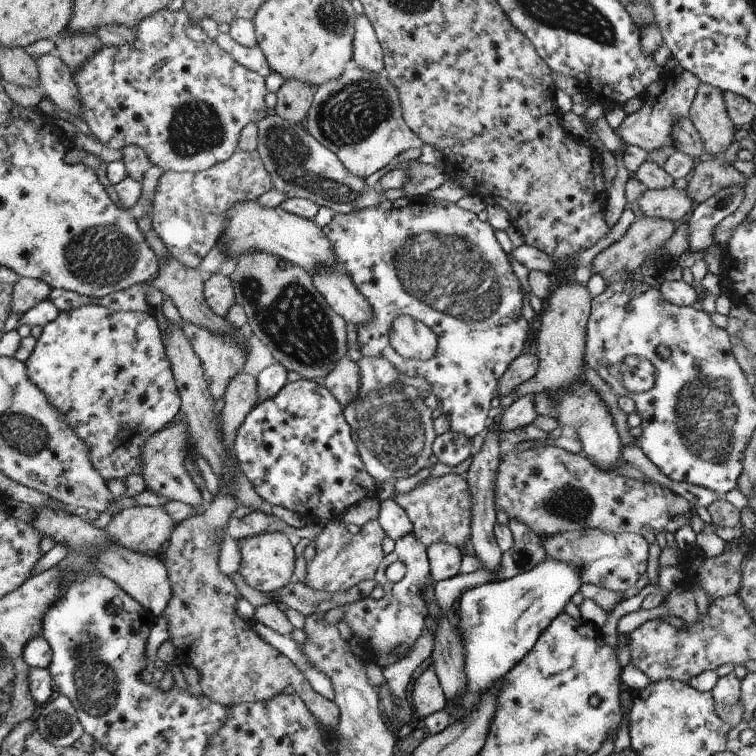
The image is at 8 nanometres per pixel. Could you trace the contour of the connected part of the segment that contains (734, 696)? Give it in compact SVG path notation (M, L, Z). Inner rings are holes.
M734 672L718 679L711 690L712 698L716 702L716 714L728 722L728 726L736 726L742 722L744 706L740 700L741 680Z

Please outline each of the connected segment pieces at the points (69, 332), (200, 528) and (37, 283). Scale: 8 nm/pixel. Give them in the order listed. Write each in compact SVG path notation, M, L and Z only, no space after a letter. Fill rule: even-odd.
M86 303L76 310L60 311L58 318L50 324L43 326L42 333L36 341L36 345L32 350L28 359L24 362L27 366L28 376L32 379L32 382L36 386L40 387L40 390L44 391L48 402L60 410L68 422L68 426L78 434L78 438L82 438L82 442L88 446L88 450L91 450L92 466L100 472L102 478L108 478L108 481L113 479L121 479L126 482L126 478L133 474L142 474L142 448L146 444L146 440L150 436L154 436L156 433L160 433L160 430L164 430L165 426L172 421L176 414L181 411L181 398L178 394L178 388L176 388L176 382L174 382L174 376L168 360L168 355L165 351L163 338L158 329L158 323L156 323L155 316L152 313L140 312L140 311L111 311L108 307L95 305L92 303Z
M219 484L218 493L214 494L212 502L200 515L180 521L174 527L164 561L173 594L168 606L161 614L168 620L169 640L173 642L178 654L182 654L184 665L197 668L201 675L199 682L201 693L212 702L228 706L233 703L244 704L244 702L270 700L272 696L280 694L286 686L292 685L296 694L306 703L308 710L314 714L319 723L335 730L339 723L338 705L314 691L300 669L288 657L260 638L236 612L236 602L242 598L242 595L231 577L220 572L218 557L220 556L220 536L225 533L225 526L231 519L232 512L240 505L241 503L230 494L228 486Z
M20 277L15 285L14 297L12 298L12 314L24 314L39 302L46 301L52 292L52 287L43 280L30 277Z

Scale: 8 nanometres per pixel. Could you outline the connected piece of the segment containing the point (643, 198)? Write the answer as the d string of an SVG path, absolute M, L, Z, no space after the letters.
M675 187L648 189L639 197L638 204L642 216L672 220L679 224L688 218L695 203L685 189Z

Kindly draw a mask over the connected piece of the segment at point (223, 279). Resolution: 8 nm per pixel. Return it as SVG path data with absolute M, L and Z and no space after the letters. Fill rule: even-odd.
M222 273L212 274L206 280L203 288L205 304L218 314L218 317L225 318L230 308L235 305L235 292L229 276Z

